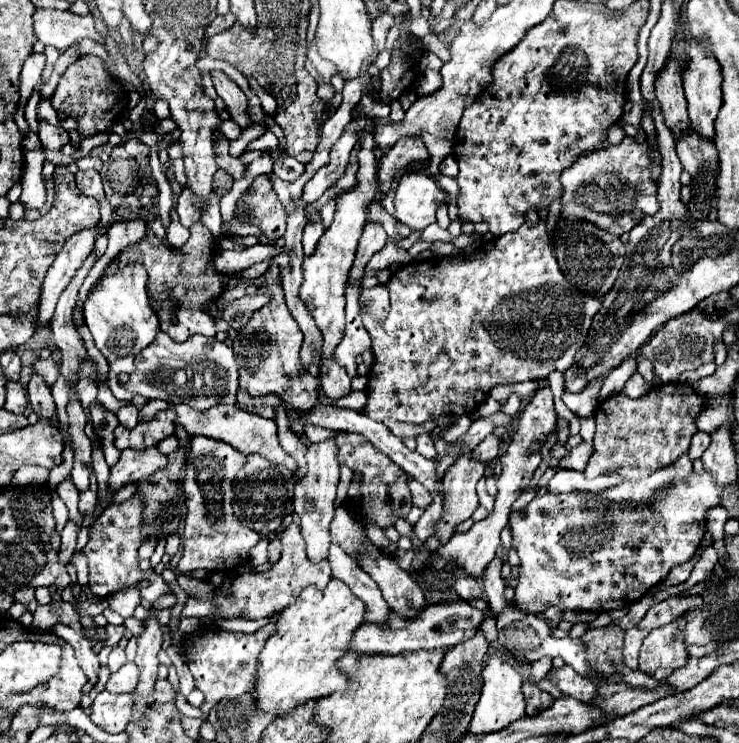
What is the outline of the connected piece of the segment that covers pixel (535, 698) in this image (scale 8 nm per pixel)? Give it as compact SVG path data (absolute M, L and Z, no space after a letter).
M525 681L523 683L523 693L527 697L527 717L535 717L537 713L541 713L543 709L549 709L547 705L547 699L549 699L549 693L545 691L539 691L531 681Z

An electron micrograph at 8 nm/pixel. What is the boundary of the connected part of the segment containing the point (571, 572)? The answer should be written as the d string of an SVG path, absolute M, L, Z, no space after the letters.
M693 473L689 477L689 483L677 483L673 489L667 491L665 497L659 497L653 505L631 507L631 505L621 505L621 503L609 503L609 505L605 505L605 509L597 511L597 507L599 507L597 499L585 499L581 493L567 493L567 495L547 493L543 497L535 497L527 507L513 511L511 519L509 519L509 529L511 529L511 535L513 535L513 549L517 551L517 555L521 559L519 585L515 587L515 597L513 597L511 603L515 607L519 607L523 613L533 613L533 615L543 613L547 607L559 607L561 611L573 609L573 611L597 611L597 613L603 613L603 611L613 611L613 609L637 603L641 599L641 591L642 594L647 593L652 587L661 583L667 577L667 573L669 573L673 565L685 563L695 555L697 547L700 547L703 535L705 535L705 513L707 513L707 509L715 507L717 503L719 503L717 485L713 485L709 473L701 473L701 475Z

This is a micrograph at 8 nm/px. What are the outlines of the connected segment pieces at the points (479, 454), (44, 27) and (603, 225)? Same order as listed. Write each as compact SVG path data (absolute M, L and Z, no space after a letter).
M489 434L473 449L471 457L483 463L489 463L498 457L499 445L500 439L493 434Z
M35 9L33 21L37 39L45 45L57 47L59 51L65 51L81 37L89 37L99 43L105 41L105 37L95 29L95 19L91 13L75 15L71 11Z
M625 137L621 145L611 145L597 153L585 153L569 169L561 173L563 197L561 217L569 223L587 221L617 237L631 231L643 217L657 213L657 185L649 171L647 143L637 145L633 137Z

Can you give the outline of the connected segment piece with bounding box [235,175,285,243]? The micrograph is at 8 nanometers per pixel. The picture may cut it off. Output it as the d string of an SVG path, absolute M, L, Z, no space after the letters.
M255 177L247 191L237 199L237 215L251 215L253 225L261 229L269 243L275 243L285 233L285 209L277 201L269 177Z

